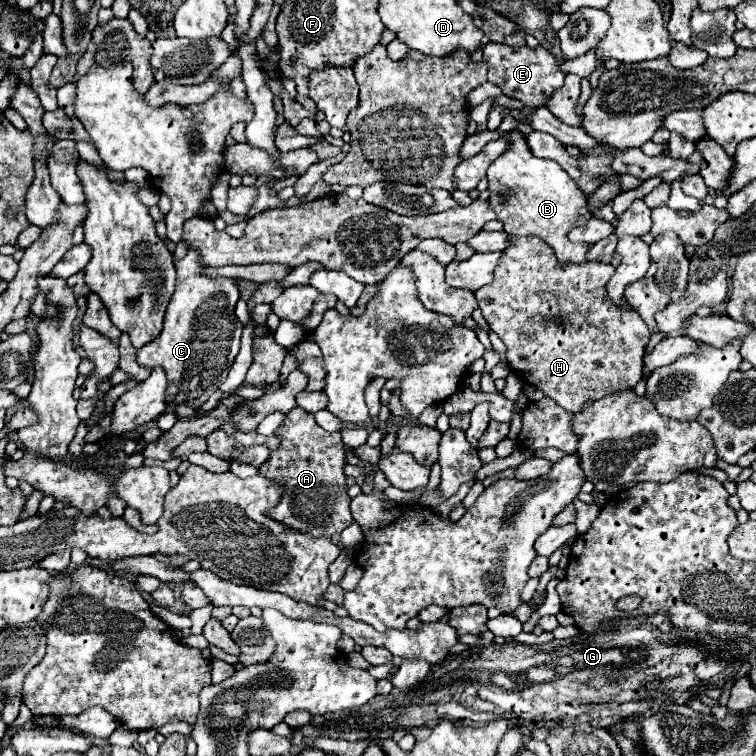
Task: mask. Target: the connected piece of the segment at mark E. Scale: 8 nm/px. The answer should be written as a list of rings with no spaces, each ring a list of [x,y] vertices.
[[[488,42],[484,46],[484,62],[488,62],[490,66],[488,80],[500,86],[504,94],[520,100],[522,104],[546,104],[552,92],[564,84],[564,72],[560,72],[556,58],[542,46],[536,48],[522,46],[514,50],[510,46]]]

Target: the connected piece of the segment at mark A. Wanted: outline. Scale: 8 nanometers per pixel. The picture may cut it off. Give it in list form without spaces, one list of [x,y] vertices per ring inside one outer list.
[[[300,406],[292,408],[286,414],[274,434],[280,438],[280,448],[270,452],[270,458],[258,468],[258,474],[284,486],[284,494],[280,502],[270,512],[266,512],[266,516],[282,522],[288,528],[310,534],[312,538],[332,538],[334,534],[350,526],[350,496],[344,474],[344,466],[348,462],[344,450],[346,446],[340,434],[332,434],[320,428],[314,416]]]

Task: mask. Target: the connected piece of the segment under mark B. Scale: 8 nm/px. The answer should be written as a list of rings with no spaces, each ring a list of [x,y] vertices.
[[[512,130],[508,134],[508,148],[488,166],[488,190],[490,190],[490,204],[498,216],[498,220],[504,224],[504,230],[508,234],[530,234],[542,238],[546,244],[550,244],[558,256],[560,262],[586,262],[586,252],[590,250],[588,244],[570,244],[566,240],[566,232],[578,224],[586,224],[590,220],[590,214],[586,212],[586,196],[580,192],[576,182],[554,162],[536,158],[528,144],[526,136],[520,130]]]

